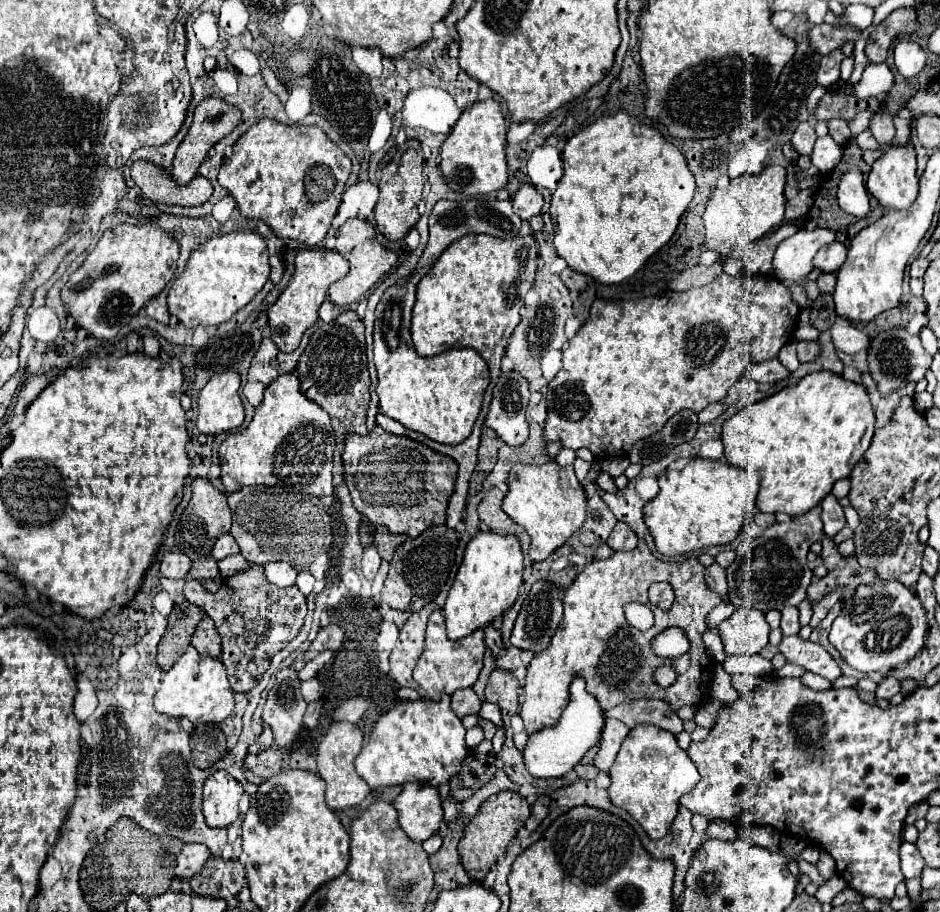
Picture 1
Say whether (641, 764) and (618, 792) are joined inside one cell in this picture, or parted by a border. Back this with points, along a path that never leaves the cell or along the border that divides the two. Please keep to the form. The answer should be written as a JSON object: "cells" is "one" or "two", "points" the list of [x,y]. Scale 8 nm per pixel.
{"cells":"one","points":[[624,774]]}

